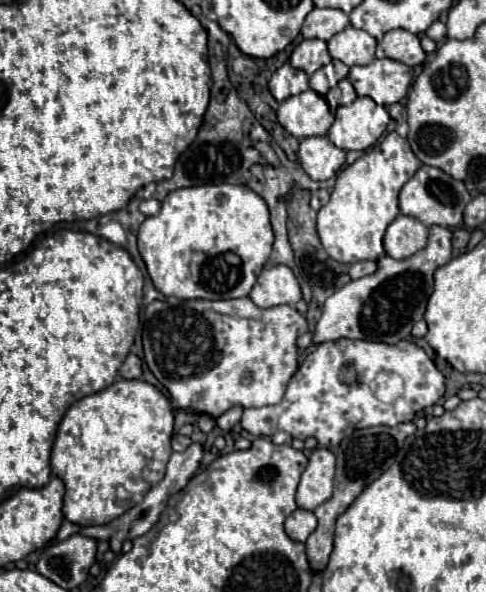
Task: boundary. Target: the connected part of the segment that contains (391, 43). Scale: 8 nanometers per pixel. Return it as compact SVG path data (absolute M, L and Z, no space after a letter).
M392 30L388 32L382 42L380 42L384 54L390 58L390 60L398 60L402 64L408 64L408 66L418 66L424 62L426 54L420 46L420 40L416 34L412 32L404 32L404 30Z

